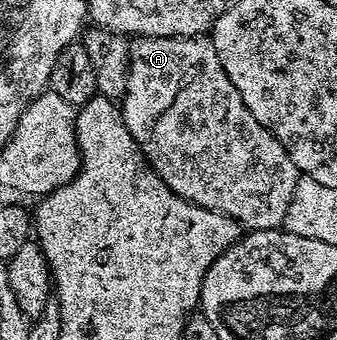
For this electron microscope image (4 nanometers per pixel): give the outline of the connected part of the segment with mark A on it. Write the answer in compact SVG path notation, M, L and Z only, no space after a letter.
M206 34L132 38L127 91L121 100L121 110L133 141L137 141L149 166L173 193L185 197L185 201L228 215L247 231L274 231L283 227L289 201L301 178L299 170L271 138L271 131L249 113Z

